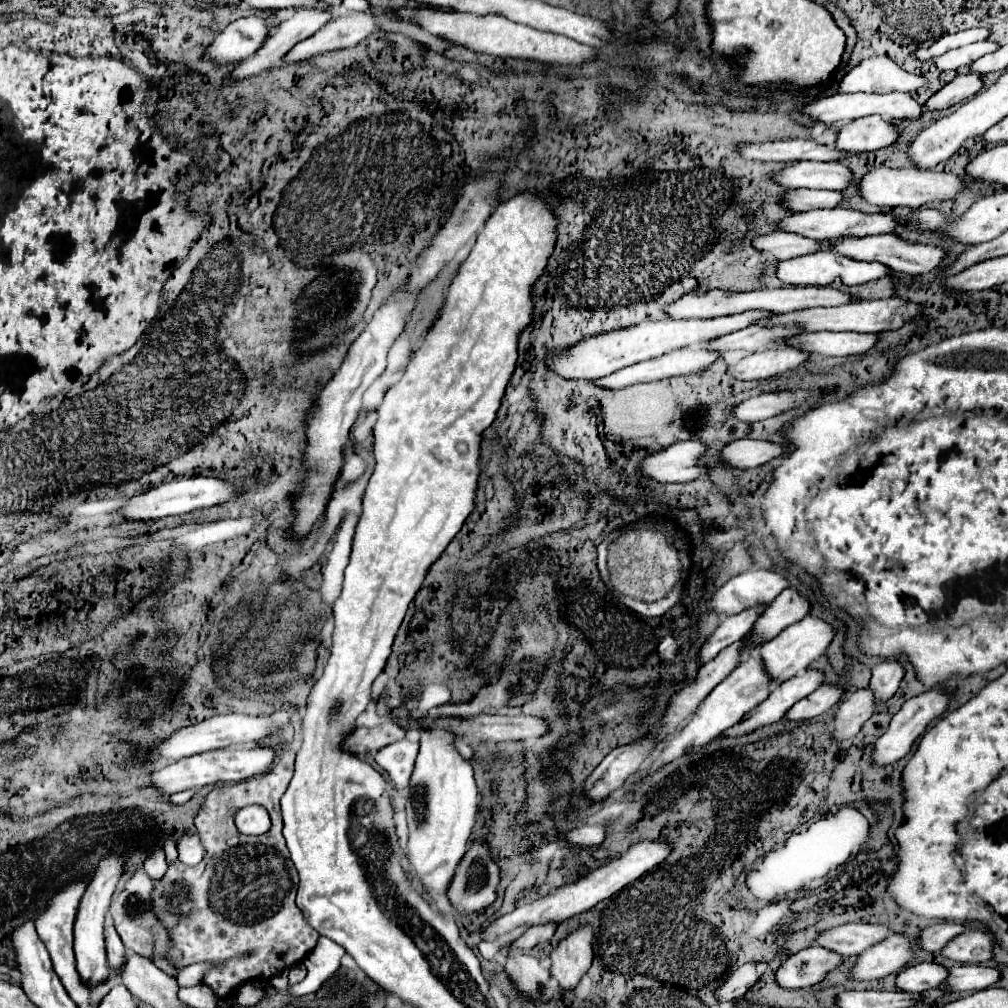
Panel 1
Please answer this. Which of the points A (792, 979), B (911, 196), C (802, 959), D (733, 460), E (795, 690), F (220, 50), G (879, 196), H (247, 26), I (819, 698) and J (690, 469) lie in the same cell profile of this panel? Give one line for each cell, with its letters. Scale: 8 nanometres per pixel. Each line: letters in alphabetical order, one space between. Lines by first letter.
A C
B G
D
E
F H
I
J

